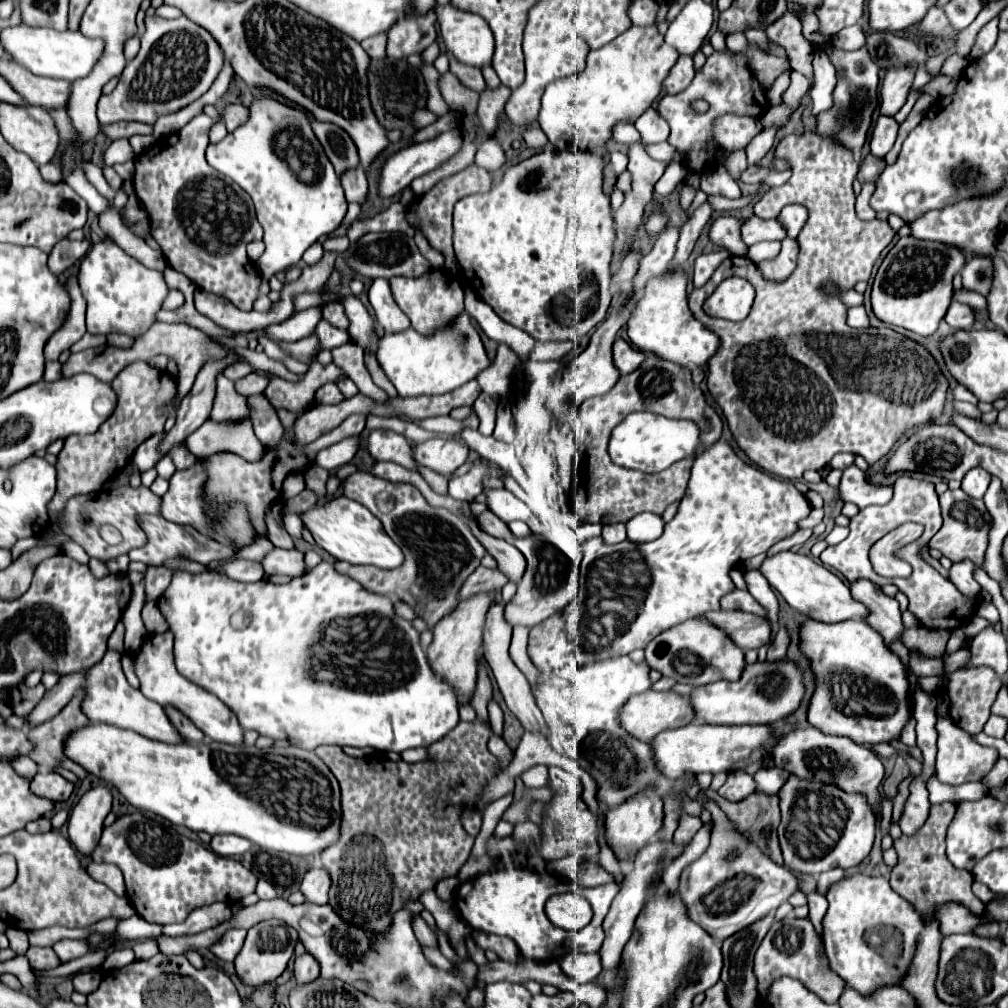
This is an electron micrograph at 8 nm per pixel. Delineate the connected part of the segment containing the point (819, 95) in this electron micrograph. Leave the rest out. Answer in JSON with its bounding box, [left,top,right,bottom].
[812,50,836,114]

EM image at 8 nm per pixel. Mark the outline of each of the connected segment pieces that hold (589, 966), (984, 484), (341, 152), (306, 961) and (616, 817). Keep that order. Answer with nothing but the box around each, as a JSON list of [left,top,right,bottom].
[[562,952,602,984],[962,468,990,498],[312,120,360,176],[294,952,320,984],[606,788,664,862]]

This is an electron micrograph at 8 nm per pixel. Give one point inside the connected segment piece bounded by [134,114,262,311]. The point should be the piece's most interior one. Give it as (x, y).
(202, 220)

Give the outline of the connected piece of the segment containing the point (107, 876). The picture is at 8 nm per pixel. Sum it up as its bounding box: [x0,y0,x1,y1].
[86,862,124,896]

